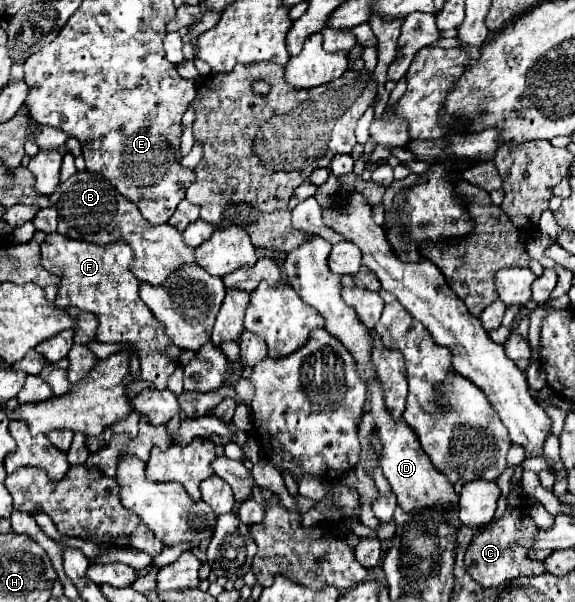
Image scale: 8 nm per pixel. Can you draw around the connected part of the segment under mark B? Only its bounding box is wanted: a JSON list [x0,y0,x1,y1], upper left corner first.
[56,170,194,286]

